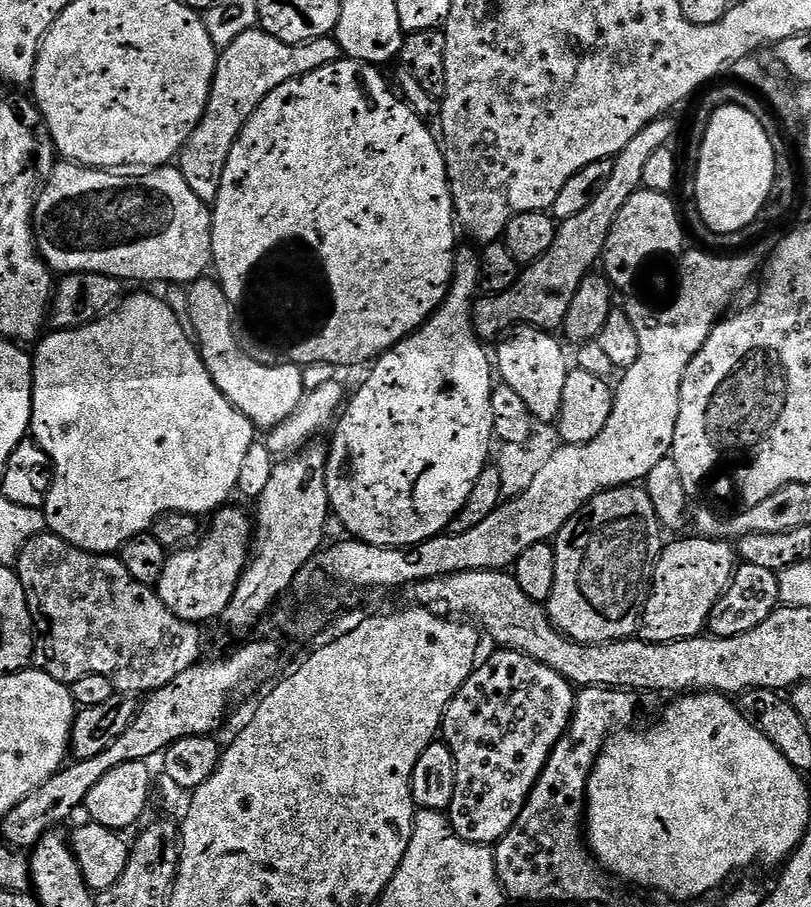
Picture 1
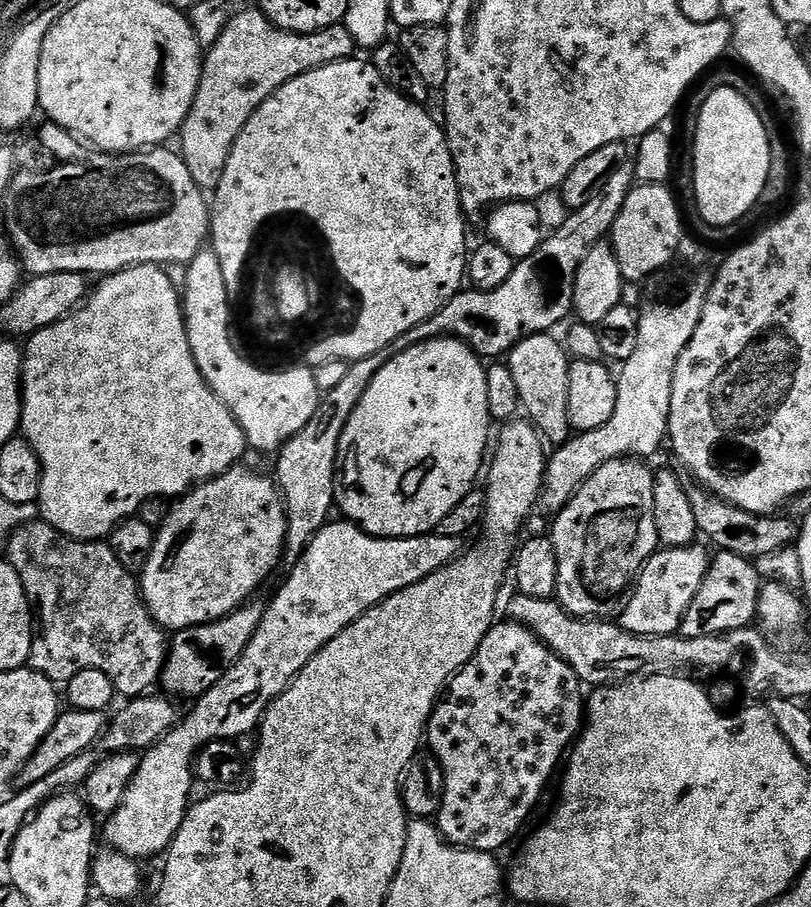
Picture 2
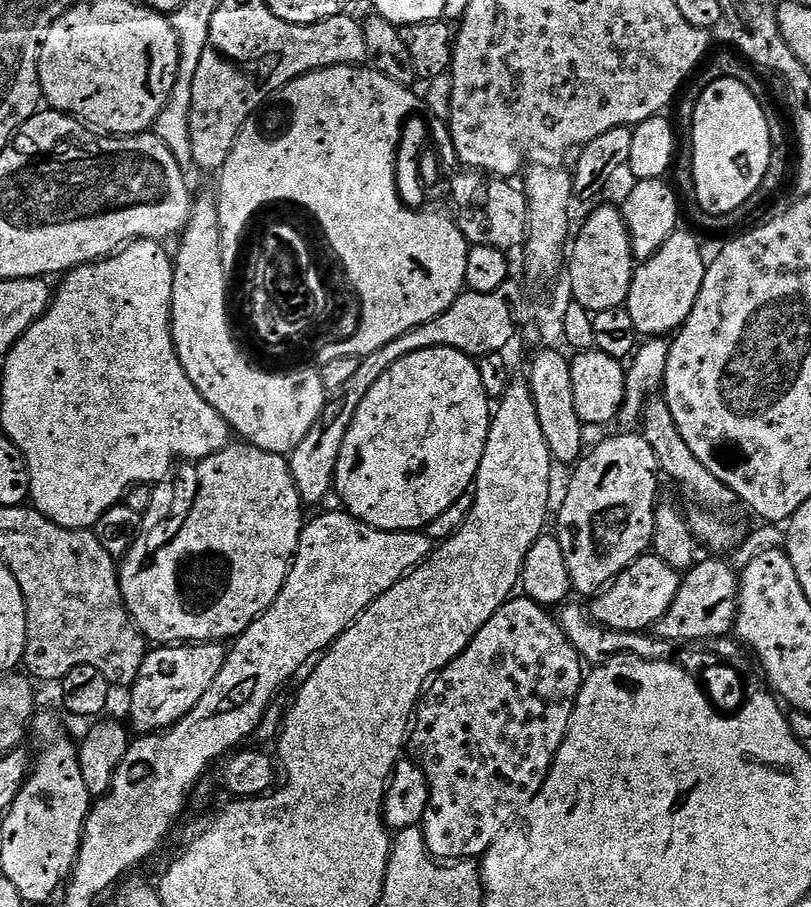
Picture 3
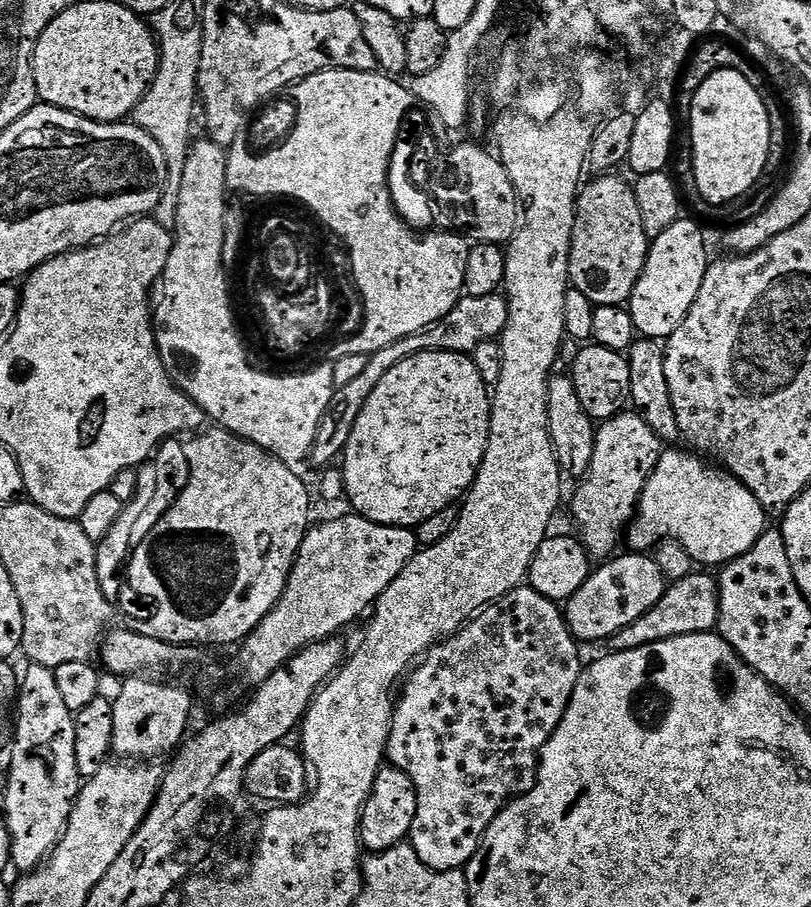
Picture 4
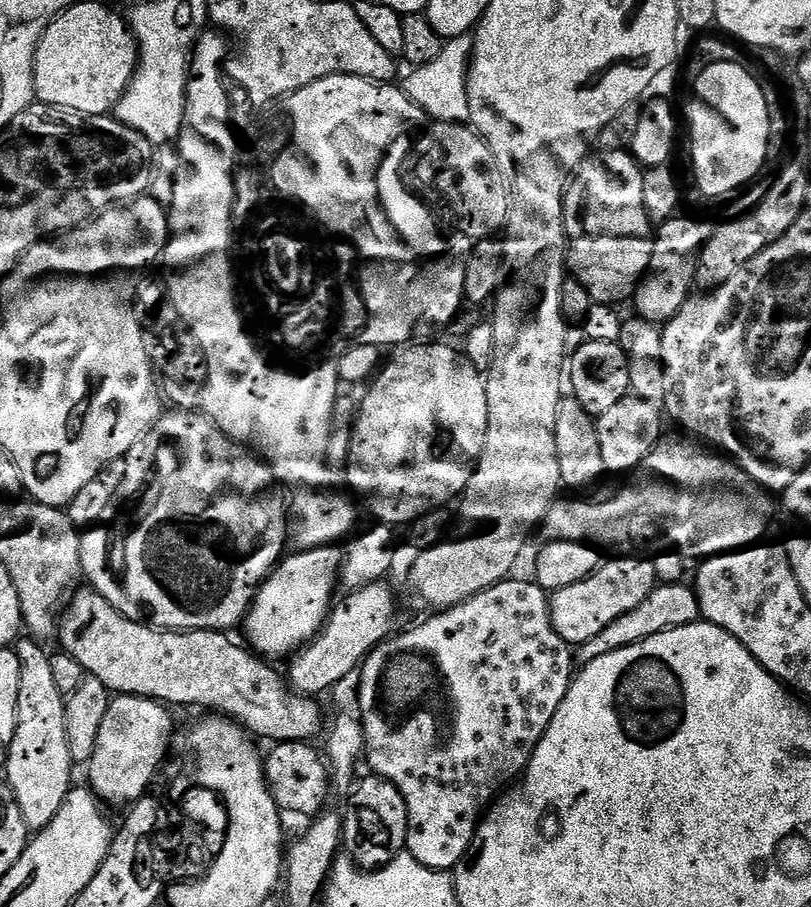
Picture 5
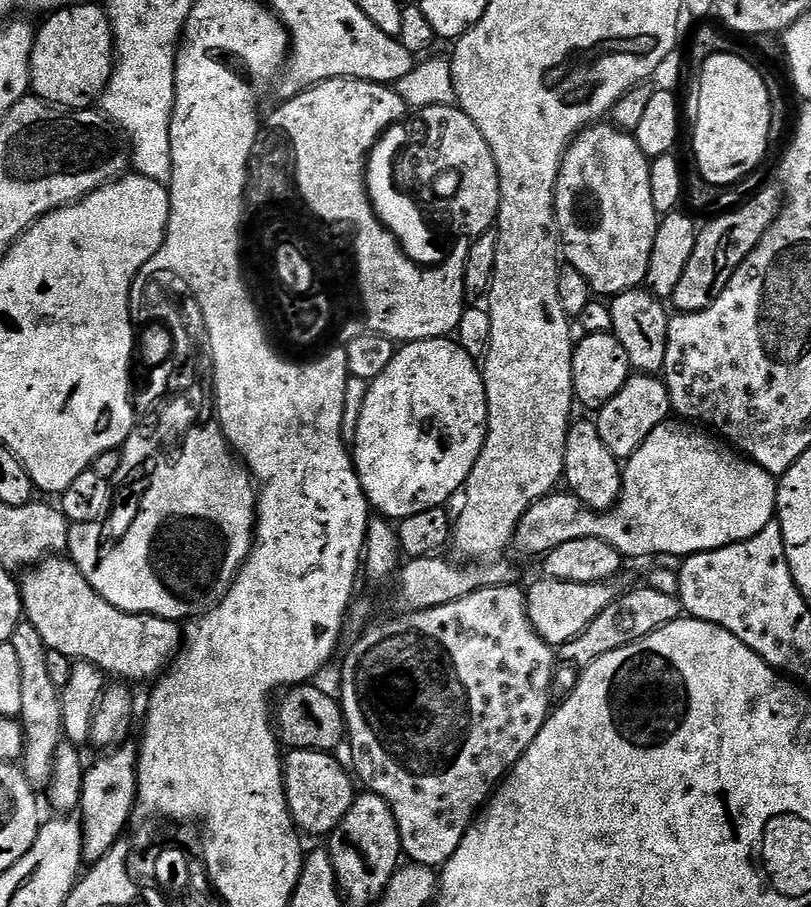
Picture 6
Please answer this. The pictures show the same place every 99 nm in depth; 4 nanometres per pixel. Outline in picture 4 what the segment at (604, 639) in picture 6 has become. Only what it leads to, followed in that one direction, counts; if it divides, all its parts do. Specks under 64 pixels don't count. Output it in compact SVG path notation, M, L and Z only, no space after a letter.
M693 571L692 575L673 580L667 585L658 598L655 606L650 606L638 622L630 622L630 626L622 626L618 634L614 634L610 641L612 652L638 650L638 646L646 646L654 642L662 642L666 638L674 638L682 634L702 634L715 629L720 617L720 590L715 579L703 576L703 571Z

